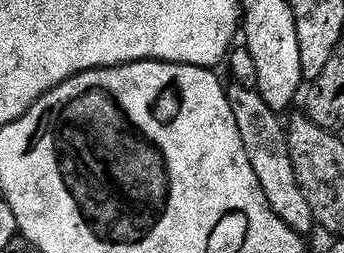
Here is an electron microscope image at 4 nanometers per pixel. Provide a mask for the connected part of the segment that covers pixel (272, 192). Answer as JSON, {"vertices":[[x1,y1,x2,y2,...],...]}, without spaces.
{"vertices":[[232,86,227,89,227,94,230,110,234,110,234,122,238,122,238,134,242,134,242,146,246,146,250,166,254,166,254,174,258,174,258,182,262,186,262,194,266,194,266,202,270,202,274,214,278,214,278,218,282,218,282,222,286,222,290,230,307,237,308,231,314,228,316,219,294,174,286,128,281,117,274,110,270,110,270,106,262,102,260,93,253,89]]}

